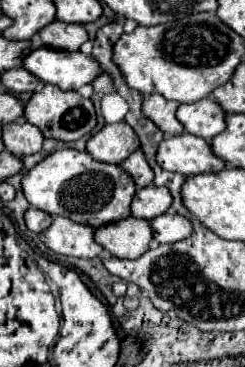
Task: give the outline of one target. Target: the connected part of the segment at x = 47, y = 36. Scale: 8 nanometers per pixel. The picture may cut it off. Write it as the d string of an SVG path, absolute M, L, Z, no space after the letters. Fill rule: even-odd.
M55 20L47 24L47 28L41 28L39 36L43 46L51 46L59 50L79 50L81 44L89 40L83 24L67 24L61 20Z

